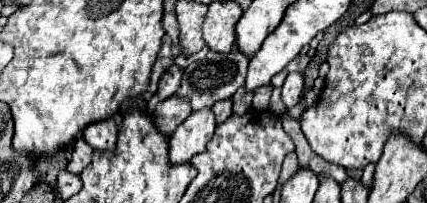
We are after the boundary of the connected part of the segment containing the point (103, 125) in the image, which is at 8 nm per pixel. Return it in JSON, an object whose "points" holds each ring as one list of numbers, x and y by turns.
{"points":[[115,119,95,121,95,123,87,125,87,129,83,129,83,137,93,149,115,149,117,123,115,123]]}

